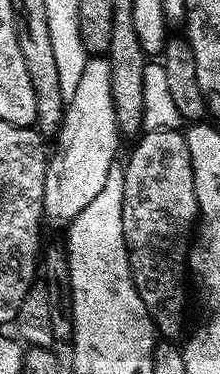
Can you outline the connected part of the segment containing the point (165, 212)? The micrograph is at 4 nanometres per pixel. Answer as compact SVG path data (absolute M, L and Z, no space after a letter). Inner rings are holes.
M182 130L143 133L135 145L123 167L123 236L131 257L131 276L158 334L175 337L183 327L183 299L175 294L183 275L185 279L181 264L189 250L189 236L199 214L189 145Z

